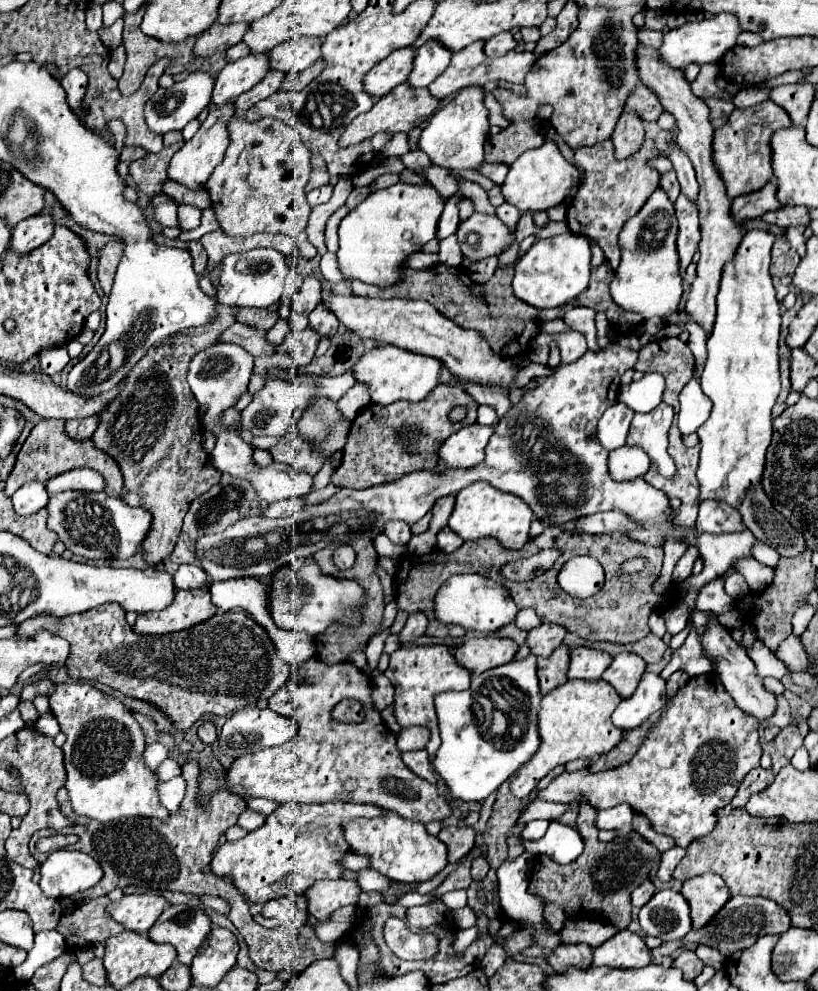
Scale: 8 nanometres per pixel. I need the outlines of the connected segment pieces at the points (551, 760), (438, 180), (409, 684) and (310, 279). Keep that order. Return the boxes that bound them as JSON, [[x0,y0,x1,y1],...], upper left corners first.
[[510,679,624,799],[424,165,458,199],[384,645,470,729],[292,275,322,313]]

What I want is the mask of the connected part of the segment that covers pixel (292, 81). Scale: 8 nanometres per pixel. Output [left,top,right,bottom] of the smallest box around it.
[282,59,324,91]

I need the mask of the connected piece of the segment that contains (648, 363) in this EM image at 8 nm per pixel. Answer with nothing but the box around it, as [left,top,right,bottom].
[634,337,695,411]

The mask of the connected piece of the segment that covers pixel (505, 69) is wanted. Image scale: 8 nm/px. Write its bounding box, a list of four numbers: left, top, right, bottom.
[428,41,536,99]

